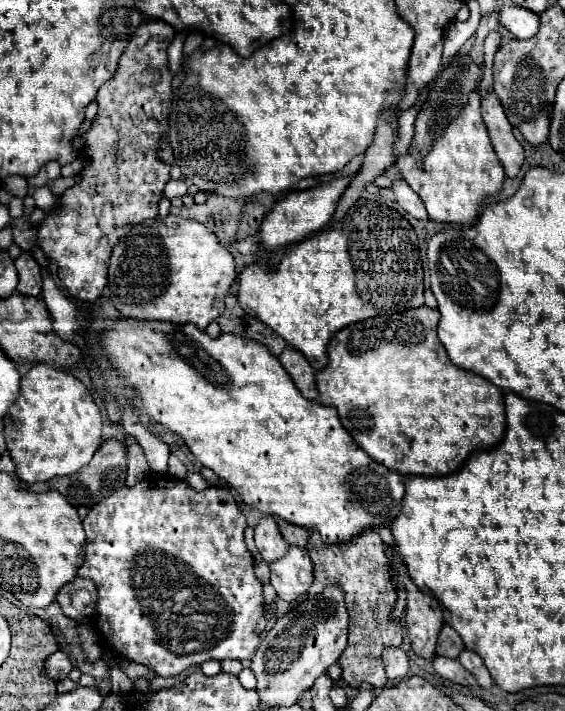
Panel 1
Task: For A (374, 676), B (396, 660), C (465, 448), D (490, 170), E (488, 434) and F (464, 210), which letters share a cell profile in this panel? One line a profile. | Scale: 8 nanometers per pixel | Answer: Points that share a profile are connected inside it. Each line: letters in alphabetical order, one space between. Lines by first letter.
A
B
C E
D F

